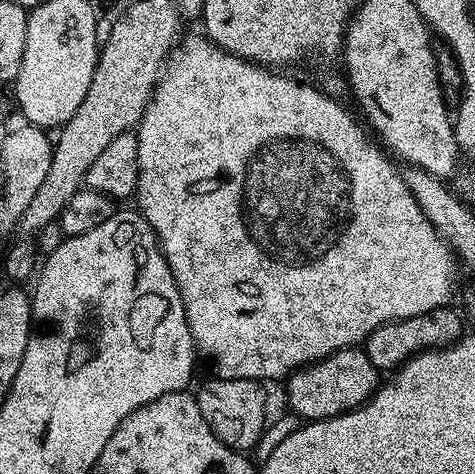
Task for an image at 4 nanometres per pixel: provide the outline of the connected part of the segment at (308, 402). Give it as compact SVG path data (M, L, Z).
M349 348L339 350L330 356L320 358L310 366L302 366L295 374L287 379L288 385L288 406L296 414L301 414L301 419L315 420L318 418L329 418L345 414L347 410L354 410L358 406L363 406L373 394L376 387L381 385L382 374L376 369L376 365L370 360L367 349Z

